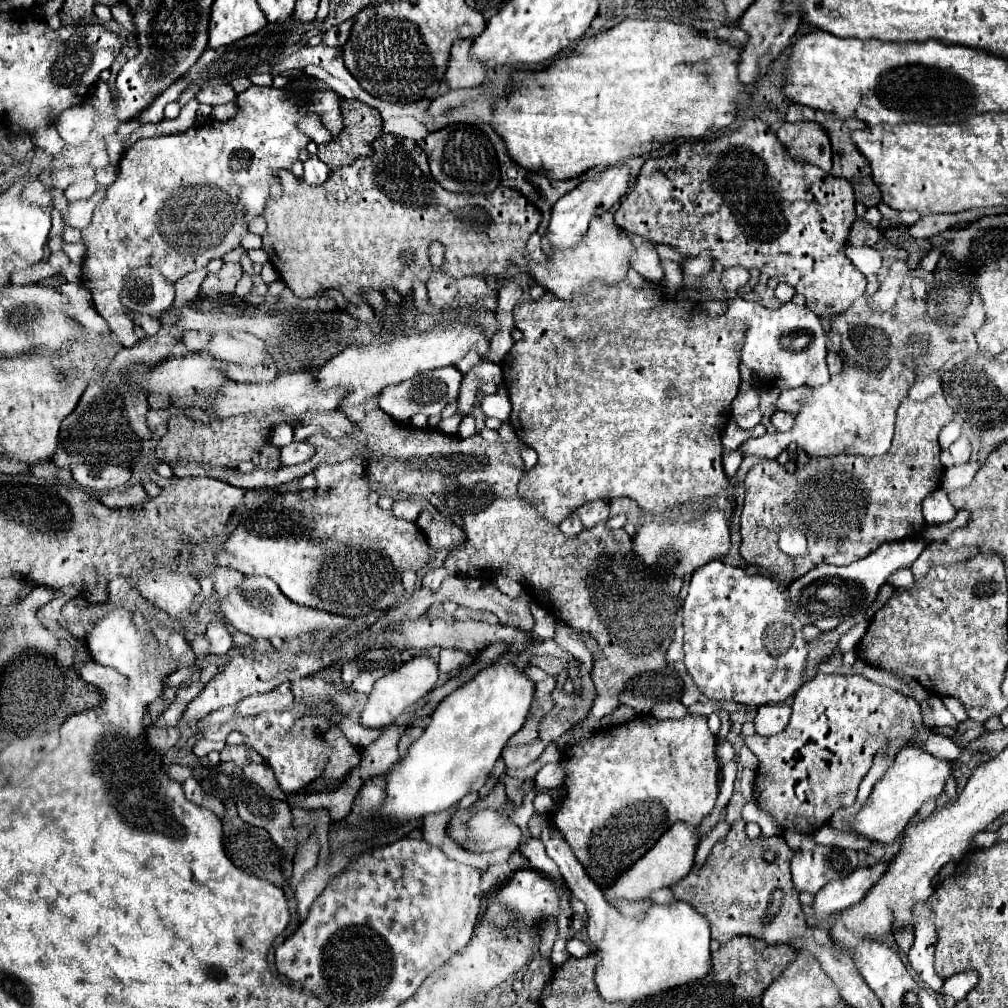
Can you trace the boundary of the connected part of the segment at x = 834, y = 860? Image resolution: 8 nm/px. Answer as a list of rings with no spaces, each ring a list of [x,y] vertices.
[[[784,832],[784,838],[786,838],[786,842],[790,844],[790,848],[794,852],[794,858],[792,858],[792,882],[794,882],[794,888],[798,892],[818,894],[818,890],[824,888],[828,882],[838,880],[838,878],[846,878],[858,866],[858,858],[856,858],[854,850],[816,844],[810,834]]]

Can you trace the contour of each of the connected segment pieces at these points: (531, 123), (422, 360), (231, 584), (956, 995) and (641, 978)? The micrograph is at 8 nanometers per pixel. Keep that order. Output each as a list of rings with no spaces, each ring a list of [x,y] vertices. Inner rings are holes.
[[[628,18],[606,32],[600,32],[596,36],[580,40],[576,50],[570,56],[554,62],[548,70],[544,70],[544,72],[520,72],[518,78],[514,78],[514,82],[518,84],[516,92],[508,94],[504,100],[496,102],[496,106],[494,106],[492,128],[506,140],[506,148],[508,148],[512,160],[516,160],[522,168],[532,170],[532,172],[546,172],[546,176],[552,180],[576,178],[594,166],[614,166],[614,164],[620,164],[628,158],[650,154],[654,150],[660,150],[662,144],[672,142],[676,138],[702,138],[706,134],[728,128],[740,116],[742,106],[752,98],[752,92],[746,86],[742,86],[742,82],[738,80],[736,66],[738,66],[740,54],[742,54],[742,46],[722,42],[718,38],[710,40],[708,36],[700,34],[698,30],[694,30],[686,24],[674,24],[668,20],[630,20]]]
[[[450,324],[450,326],[436,326],[428,332],[416,334],[416,336],[404,336],[388,346],[350,346],[336,354],[332,360],[328,360],[322,370],[318,372],[318,386],[320,388],[346,388],[346,396],[342,398],[338,410],[346,406],[360,406],[368,398],[374,398],[382,392],[382,388],[400,384],[404,380],[414,378],[416,374],[436,370],[442,366],[456,364],[462,354],[466,352],[478,352],[484,356],[490,350],[490,342],[484,336],[484,332],[476,326],[466,324]]]
[[[222,570],[220,576],[216,578],[214,588],[220,594],[220,598],[226,598],[230,594],[230,590],[234,590],[242,580],[244,580],[244,574],[240,574],[236,570]]]
[[[958,972],[954,976],[950,976],[948,980],[944,980],[944,986],[942,986],[942,994],[944,996],[950,996],[954,998],[956,1002],[958,1000],[964,1000],[966,994],[978,984],[978,972]]]
[[[542,814],[542,836],[540,840],[546,846],[546,854],[556,862],[566,886],[570,888],[570,892],[582,900],[586,904],[588,910],[588,918],[592,918],[592,922],[588,920],[588,938],[596,948],[596,954],[600,956],[600,964],[596,966],[596,988],[598,994],[608,1000],[608,1002],[634,1002],[634,1000],[642,1000],[646,996],[654,996],[662,990],[668,988],[676,988],[682,986],[690,980],[698,980],[702,976],[706,976],[712,968],[712,960],[710,960],[710,922],[688,902],[672,902],[672,904],[654,904],[642,918],[630,918],[620,914],[614,906],[606,904],[602,890],[586,876],[582,864],[576,860],[576,856],[572,854],[570,846],[566,844],[566,840],[562,838],[562,834],[558,832],[558,828],[554,826],[550,814]]]

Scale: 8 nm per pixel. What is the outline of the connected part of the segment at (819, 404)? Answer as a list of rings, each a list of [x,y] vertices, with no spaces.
[[[892,360],[880,372],[866,372],[862,368],[844,366],[840,374],[830,378],[830,382],[812,388],[812,394],[806,398],[806,404],[798,412],[792,430],[784,434],[766,432],[760,438],[748,438],[740,446],[740,450],[744,452],[744,456],[776,458],[778,452],[788,448],[788,444],[796,444],[810,456],[882,456],[884,452],[888,452],[892,442],[896,408],[914,384],[914,380],[916,374],[906,368],[900,360]]]

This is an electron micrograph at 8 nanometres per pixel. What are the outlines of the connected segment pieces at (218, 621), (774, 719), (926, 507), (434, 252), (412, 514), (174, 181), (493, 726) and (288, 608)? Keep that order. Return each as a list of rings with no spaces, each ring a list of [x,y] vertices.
[[[216,616],[206,630],[210,640],[210,654],[226,654],[232,648],[232,634],[228,630],[228,622],[222,616]]]
[[[768,704],[768,706],[760,706],[758,714],[754,718],[754,728],[756,734],[762,736],[774,736],[778,732],[782,732],[790,720],[790,706],[788,704]]]
[[[934,490],[930,496],[926,496],[926,500],[922,502],[922,510],[924,510],[924,520],[928,526],[934,526],[934,524],[942,524],[942,522],[948,522],[954,518],[956,510],[954,506],[950,504],[948,496],[944,490]]]
[[[437,241],[429,247],[429,255],[433,266],[440,266],[444,260],[444,247]]]
[[[402,498],[402,500],[394,502],[394,506],[392,506],[392,512],[396,518],[406,518],[410,522],[416,522],[420,510],[422,510],[422,506],[410,498]]]
[[[310,78],[310,82],[312,86],[308,94],[298,96],[298,100],[288,88],[252,86],[236,96],[238,112],[230,120],[192,126],[180,134],[140,138],[124,152],[116,180],[106,188],[106,198],[98,202],[90,224],[82,230],[82,242],[86,244],[82,282],[90,290],[96,310],[108,322],[122,346],[134,346],[138,342],[130,312],[120,302],[126,276],[132,276],[140,266],[154,266],[166,280],[176,284],[184,274],[198,270],[212,258],[222,258],[226,252],[240,246],[242,236],[248,232],[248,222],[262,214],[266,200],[270,198],[270,176],[276,176],[280,170],[290,170],[298,160],[300,150],[310,142],[310,138],[296,128],[298,120],[316,114],[332,134],[338,134],[344,128],[344,100],[324,80]]]
[[[506,650],[496,658],[494,664],[480,670],[470,682],[456,688],[438,704],[438,708],[430,716],[430,726],[426,726],[424,734],[410,746],[408,754],[398,760],[396,768],[388,776],[388,796],[380,810],[384,818],[406,822],[412,818],[428,816],[432,812],[440,812],[454,806],[460,798],[464,798],[470,792],[478,792],[484,786],[508,738],[514,736],[526,722],[534,696],[534,682],[526,676],[522,668],[518,668],[518,664],[514,662],[516,656],[516,652]]]
[[[248,576],[246,582],[242,584],[242,594],[240,592],[232,592],[230,600],[226,604],[220,604],[218,600],[218,608],[222,612],[222,616],[226,616],[226,620],[244,634],[250,634],[254,638],[294,638],[298,634],[304,632],[312,632],[312,630],[326,630],[326,632],[344,632],[348,628],[354,628],[358,620],[354,618],[346,618],[346,616],[336,616],[330,612],[322,612],[318,608],[308,608],[308,606],[300,606],[290,602],[278,588],[278,584],[270,578],[264,576]]]

